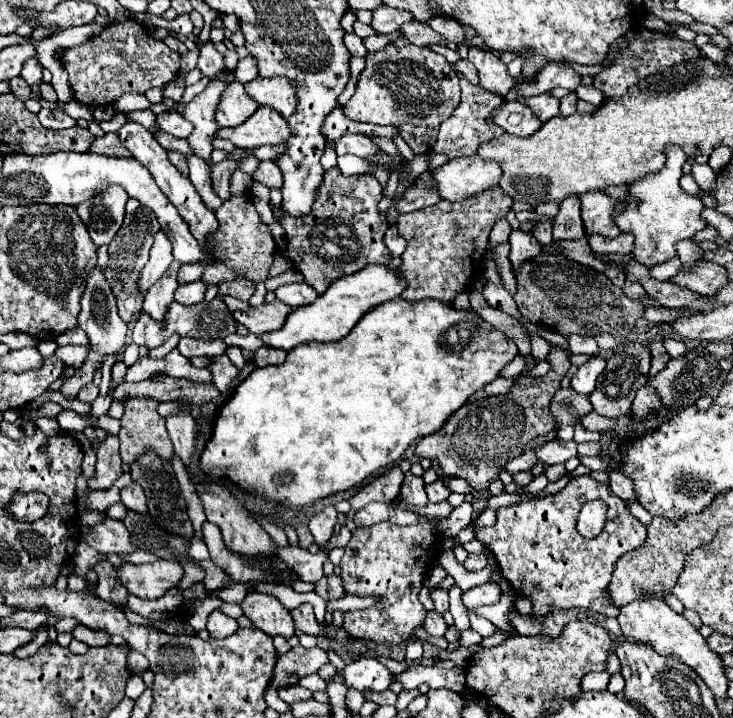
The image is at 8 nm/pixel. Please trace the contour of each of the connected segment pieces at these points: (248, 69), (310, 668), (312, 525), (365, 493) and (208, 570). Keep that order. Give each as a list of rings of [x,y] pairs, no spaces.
[[[251,56],[239,60],[235,76],[237,76],[239,82],[251,82],[257,76],[257,64],[255,64],[255,60]]]
[[[291,648],[283,654],[275,666],[271,686],[280,689],[297,684],[301,678],[315,674],[321,666],[329,662],[327,652],[323,648]]]
[[[327,506],[325,510],[321,510],[319,514],[315,514],[309,520],[309,530],[311,530],[313,538],[315,538],[315,544],[323,546],[331,538],[335,522],[337,522],[337,510],[335,510],[335,506]]]
[[[399,466],[377,476],[371,484],[363,486],[355,496],[349,498],[353,510],[361,510],[369,502],[393,502],[399,496],[403,484],[403,472]]]
[[[203,560],[201,562],[201,566],[203,566],[203,570],[205,570],[205,580],[203,580],[203,584],[207,586],[207,588],[219,588],[219,586],[227,586],[229,582],[231,582],[231,576],[225,572],[225,570],[221,570],[217,564],[213,564],[211,560]]]

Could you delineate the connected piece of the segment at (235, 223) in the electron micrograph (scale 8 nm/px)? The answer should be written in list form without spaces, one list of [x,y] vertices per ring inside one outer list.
[[[231,196],[223,202],[219,210],[215,210],[219,220],[219,230],[213,236],[213,254],[219,260],[225,260],[229,268],[237,268],[245,272],[245,278],[251,282],[265,282],[269,266],[275,254],[275,242],[271,230],[261,222],[253,204],[249,204],[247,196]]]

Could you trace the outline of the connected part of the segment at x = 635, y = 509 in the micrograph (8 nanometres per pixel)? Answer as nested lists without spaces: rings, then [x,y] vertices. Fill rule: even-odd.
[[[636,500],[633,502],[626,501],[630,512],[645,526],[651,523],[652,516]]]

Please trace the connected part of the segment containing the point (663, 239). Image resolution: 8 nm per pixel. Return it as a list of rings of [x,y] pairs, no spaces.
[[[669,146],[665,152],[667,152],[665,168],[659,170],[659,174],[647,176],[631,184],[629,186],[631,196],[637,200],[627,200],[627,208],[619,216],[615,216],[615,224],[621,228],[621,232],[631,232],[635,236],[635,248],[631,252],[633,258],[647,268],[675,258],[677,256],[675,244],[679,240],[693,238],[699,230],[707,226],[707,222],[701,218],[703,202],[699,200],[699,196],[691,196],[679,186],[679,178],[683,174],[681,166],[687,160],[685,152],[677,146]]]

